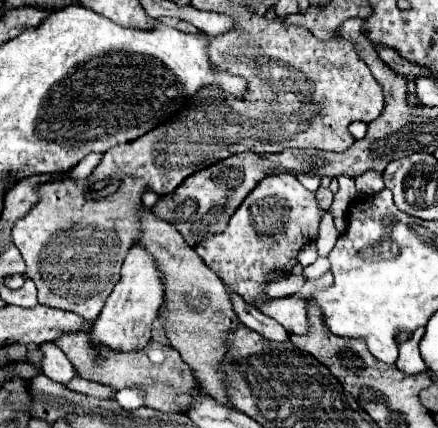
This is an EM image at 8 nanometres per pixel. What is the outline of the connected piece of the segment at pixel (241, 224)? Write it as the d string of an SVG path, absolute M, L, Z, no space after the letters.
M268 176L244 198L240 208L228 220L226 230L204 238L194 250L204 264L248 304L256 300L268 302L260 290L268 282L290 274L292 266L298 262L296 256L300 248L318 238L322 216L324 210L318 206L316 194L306 190L294 176Z

